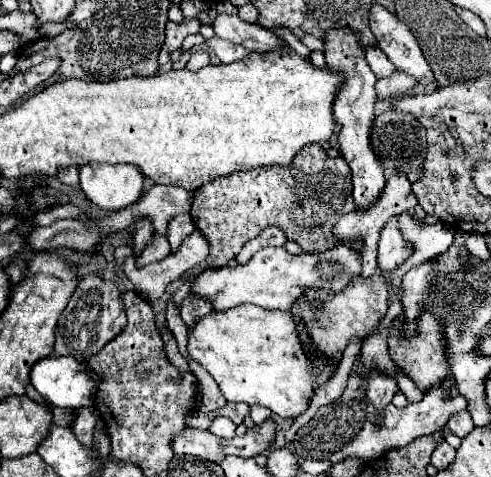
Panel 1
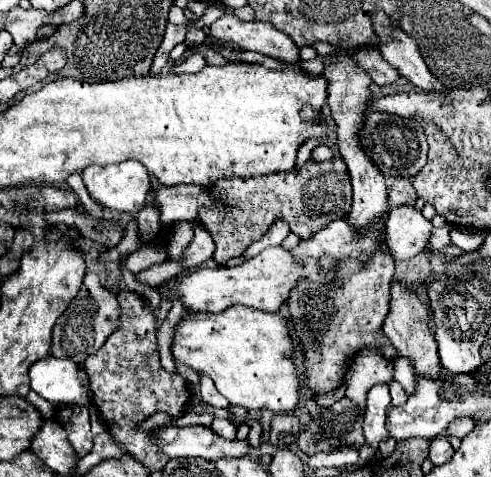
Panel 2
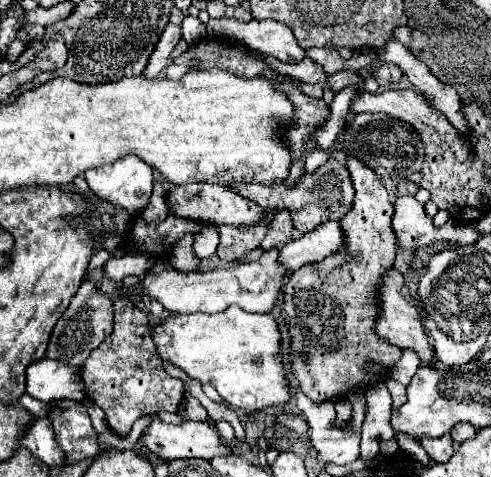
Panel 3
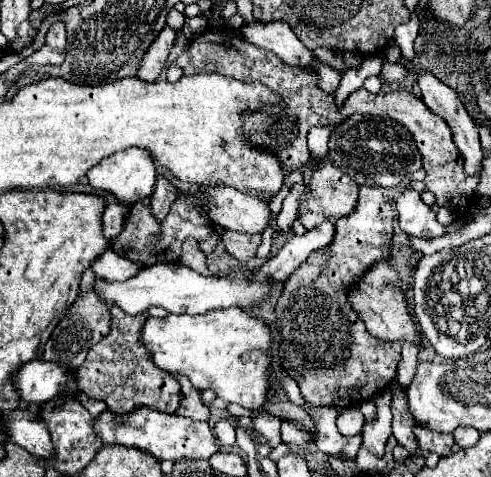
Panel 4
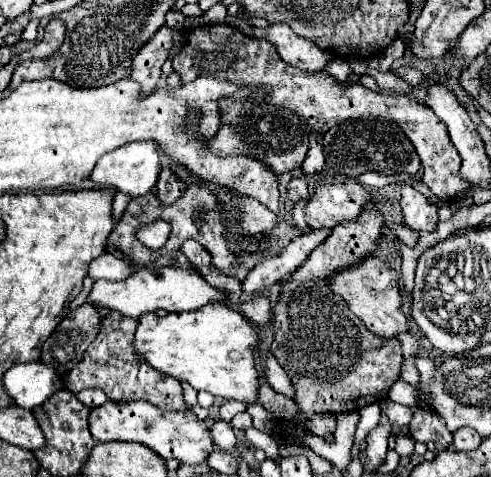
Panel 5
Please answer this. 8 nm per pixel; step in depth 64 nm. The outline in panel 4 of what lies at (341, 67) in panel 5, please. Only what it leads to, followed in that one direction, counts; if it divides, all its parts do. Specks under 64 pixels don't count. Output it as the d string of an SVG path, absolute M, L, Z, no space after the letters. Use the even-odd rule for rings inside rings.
M324 62L316 64L316 68L312 68L312 70L320 76L320 88L326 90L326 92L334 92L338 88L340 80L342 80L342 74L344 74L344 72L336 70L336 68L332 68L330 64L324 64Z

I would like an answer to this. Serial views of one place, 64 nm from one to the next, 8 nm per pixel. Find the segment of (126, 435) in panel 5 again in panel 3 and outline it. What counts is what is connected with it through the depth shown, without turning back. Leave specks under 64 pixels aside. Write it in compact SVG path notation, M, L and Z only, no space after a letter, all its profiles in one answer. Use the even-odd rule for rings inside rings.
M156 414L152 416L152 422L146 426L142 436L138 438L136 446L140 450L148 450L156 454L162 460L176 460L176 458L214 458L214 456L224 456L228 454L226 444L220 440L218 432L208 424L208 422L182 422L182 424L166 424L160 420Z

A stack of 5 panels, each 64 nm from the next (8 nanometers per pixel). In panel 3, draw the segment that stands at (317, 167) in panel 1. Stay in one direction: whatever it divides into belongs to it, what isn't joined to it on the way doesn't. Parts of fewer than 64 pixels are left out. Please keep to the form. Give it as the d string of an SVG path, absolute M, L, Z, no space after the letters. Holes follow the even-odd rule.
M328 160L314 174L304 174L294 190L284 190L282 184L280 186L234 184L232 190L242 194L244 198L254 200L262 208L266 208L266 212L288 208L292 212L292 222L300 232L310 232L312 228L328 220L340 220L352 208L352 202L354 202L354 186L352 186L350 174L346 166L338 160ZM258 224L256 228L230 228L220 226L220 244L218 244L218 256L222 260L242 260L248 256L254 248L260 246L266 234L266 224Z

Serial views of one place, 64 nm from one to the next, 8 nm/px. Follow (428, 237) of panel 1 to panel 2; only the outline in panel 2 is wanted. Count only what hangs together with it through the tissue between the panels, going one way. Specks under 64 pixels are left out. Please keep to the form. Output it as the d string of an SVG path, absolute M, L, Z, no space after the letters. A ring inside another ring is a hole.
M448 226L434 228L434 232L432 232L432 242L428 242L428 246L430 246L430 248L436 248L436 250L440 250L440 248L444 248L444 246L448 246L448 244L450 244Z

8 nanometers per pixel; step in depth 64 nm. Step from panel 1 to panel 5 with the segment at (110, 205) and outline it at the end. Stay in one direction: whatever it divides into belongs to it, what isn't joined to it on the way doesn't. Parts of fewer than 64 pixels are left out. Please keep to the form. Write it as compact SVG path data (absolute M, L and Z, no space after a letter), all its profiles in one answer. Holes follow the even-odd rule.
M154 140L130 142L130 144L124 144L124 146L108 152L108 154L104 154L98 160L90 178L94 180L96 186L102 186L102 188L112 186L112 188L116 188L116 190L120 190L132 198L144 196L150 192L150 188L156 184L156 180L160 176L160 170L162 170L160 158L162 158L162 154L160 154L160 148Z

